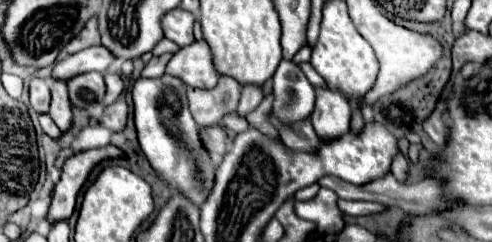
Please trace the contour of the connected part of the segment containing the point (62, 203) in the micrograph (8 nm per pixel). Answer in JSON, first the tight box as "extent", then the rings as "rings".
{"extent":[46,146,122,226],"rings":[[[116,146],[92,148],[92,150],[84,150],[84,152],[70,156],[62,168],[62,176],[60,176],[58,184],[54,186],[52,204],[50,204],[48,216],[46,216],[48,224],[52,226],[54,222],[68,220],[74,212],[76,196],[78,196],[80,188],[84,186],[88,174],[92,172],[92,168],[106,158],[118,158],[118,156],[122,156],[122,152]]]}

